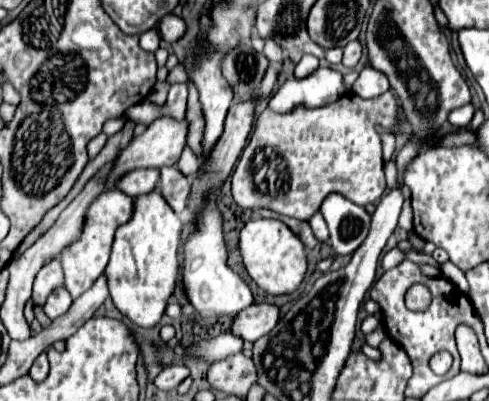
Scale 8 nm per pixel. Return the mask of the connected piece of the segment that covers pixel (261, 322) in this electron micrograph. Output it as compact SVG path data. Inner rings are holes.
M252 304L250 308L236 314L232 332L244 336L244 340L258 340L268 334L280 320L280 308L274 304Z

